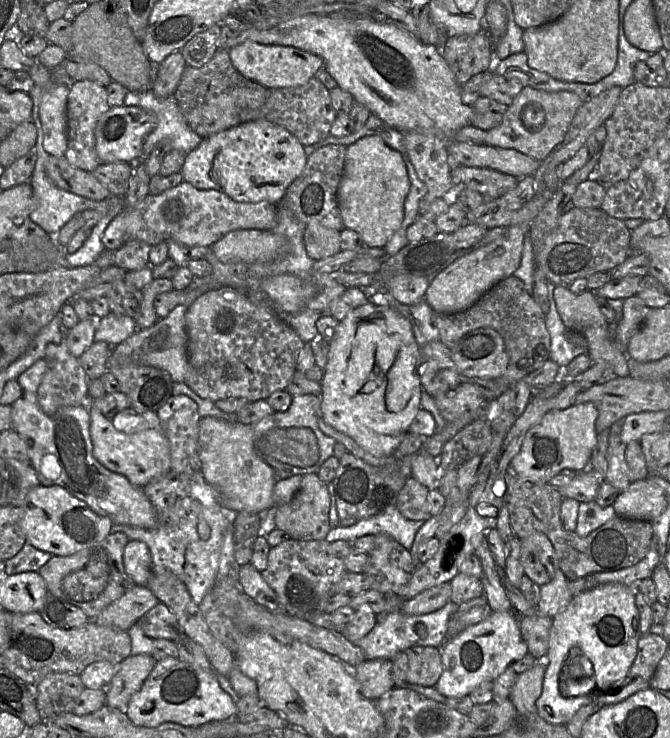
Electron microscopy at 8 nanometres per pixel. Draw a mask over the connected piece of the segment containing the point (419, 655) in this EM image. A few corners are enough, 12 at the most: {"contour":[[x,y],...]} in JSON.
{"contour":[[412,646],[408,683],[435,687],[443,671],[440,648]]}

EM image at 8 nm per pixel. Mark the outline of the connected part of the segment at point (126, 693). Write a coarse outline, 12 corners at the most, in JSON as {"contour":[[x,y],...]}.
{"contour":[[130,654],[106,688],[106,705],[125,713],[155,663]]}

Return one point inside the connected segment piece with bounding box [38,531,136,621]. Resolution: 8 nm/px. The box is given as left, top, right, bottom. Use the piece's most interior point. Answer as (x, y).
(91, 579)

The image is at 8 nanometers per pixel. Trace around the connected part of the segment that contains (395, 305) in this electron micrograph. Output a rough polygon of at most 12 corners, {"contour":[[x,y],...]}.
{"contour":[[390,293],[369,300],[406,317],[420,347],[439,340],[434,311],[425,298],[412,305]]}

